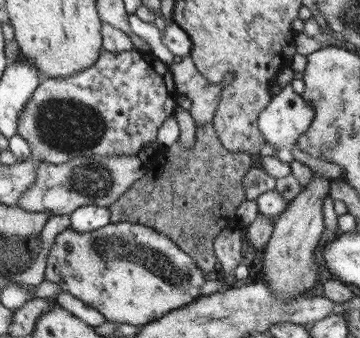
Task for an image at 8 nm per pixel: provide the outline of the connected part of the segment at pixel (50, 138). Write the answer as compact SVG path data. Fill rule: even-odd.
M102 48L99 53L99 58L96 58L96 61L85 70L79 71L71 76L59 78L47 77L41 79L37 88L33 91L31 98L27 101L25 110L23 110L23 112L21 112L21 116L19 116L17 134L27 141L27 144L30 146L32 160L37 160L38 162L63 164L77 157L90 157L93 155L137 156L138 152L142 148L145 148L145 146L149 146L149 144L155 142L157 131L163 124L163 121L174 116L174 112L178 104L178 97L179 94L177 93L176 86L174 85L174 76L170 71L170 67L160 61L155 55L153 55L152 52L140 51L137 48L133 48L131 50L126 50L125 52L114 53Z

